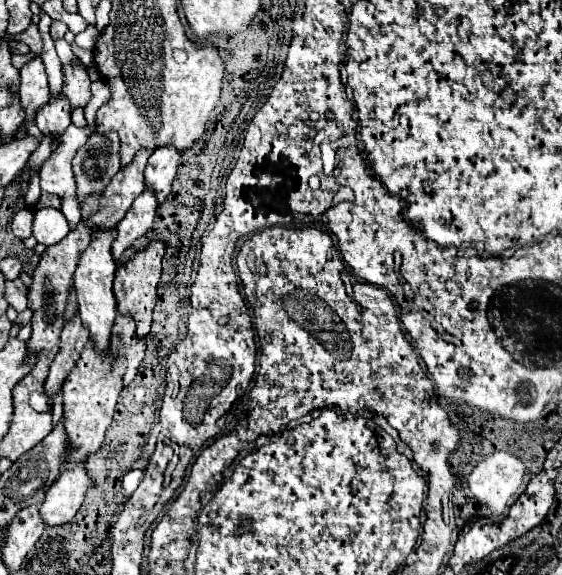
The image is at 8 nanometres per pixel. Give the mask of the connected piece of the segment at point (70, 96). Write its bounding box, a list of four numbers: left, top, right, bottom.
[63,66,91,110]

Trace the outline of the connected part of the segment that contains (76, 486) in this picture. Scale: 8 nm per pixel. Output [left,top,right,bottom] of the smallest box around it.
[41,464,91,526]

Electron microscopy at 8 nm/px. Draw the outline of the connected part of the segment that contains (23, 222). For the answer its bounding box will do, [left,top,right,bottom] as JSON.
[11,208,33,240]

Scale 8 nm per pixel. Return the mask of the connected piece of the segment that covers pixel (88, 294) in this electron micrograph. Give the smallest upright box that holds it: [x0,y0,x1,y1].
[73,230,117,352]

